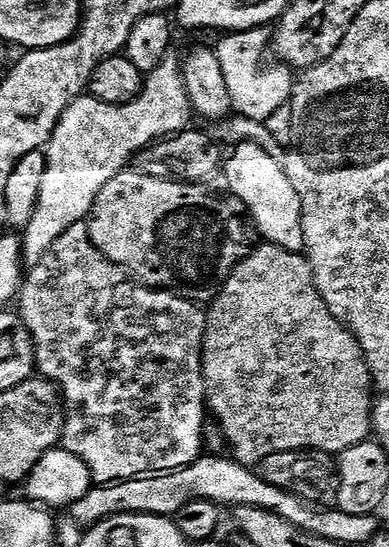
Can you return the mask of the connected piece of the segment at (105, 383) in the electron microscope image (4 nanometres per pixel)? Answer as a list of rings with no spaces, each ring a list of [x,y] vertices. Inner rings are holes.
[[[87,221],[76,222],[70,228],[66,228],[66,232],[62,232],[62,236],[58,236],[58,240],[54,240],[54,244],[50,244],[50,248],[46,252],[46,256],[42,256],[39,266],[33,266],[27,271],[18,290],[18,302],[20,298],[18,313],[20,319],[24,321],[25,328],[30,332],[32,345],[36,348],[35,369],[38,371],[39,377],[55,382],[64,396],[66,413],[62,446],[74,456],[85,461],[92,473],[93,483],[96,484],[129,481],[145,475],[165,474],[168,471],[180,470],[196,461],[202,454],[206,403],[204,401],[204,375],[200,373],[200,365],[204,355],[205,311],[191,297],[184,296],[181,297],[180,306],[173,308],[172,314],[168,310],[162,311],[161,314],[136,314],[136,301],[139,300],[140,293],[142,293],[141,287],[135,281],[130,280],[128,271],[123,270],[121,266],[115,266],[92,243],[92,238],[88,234]]]

